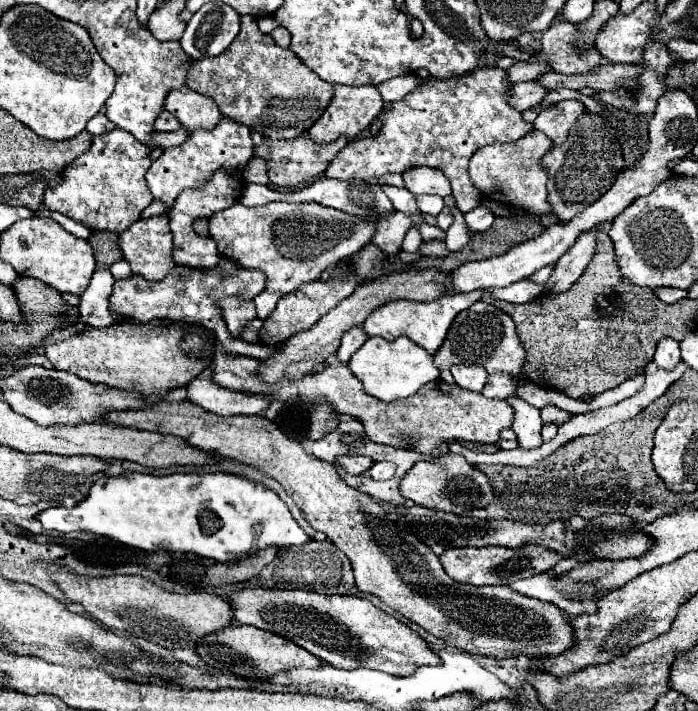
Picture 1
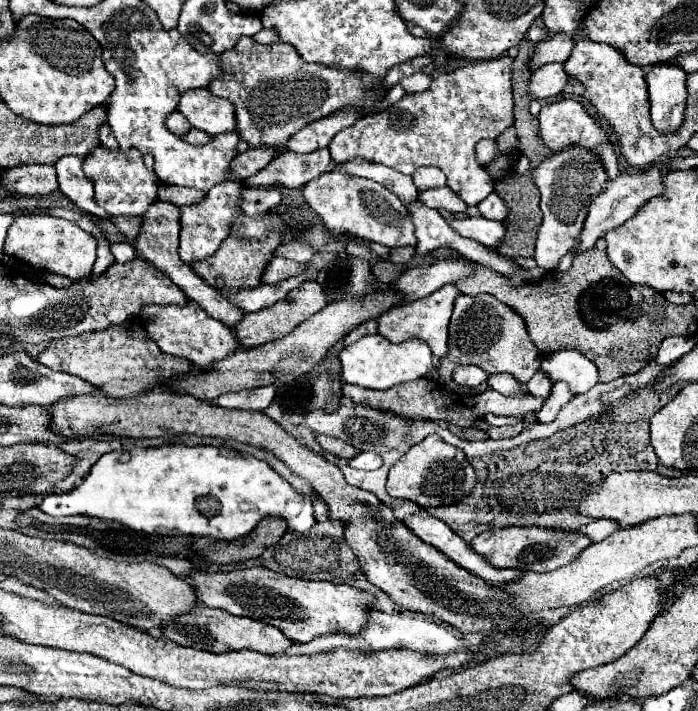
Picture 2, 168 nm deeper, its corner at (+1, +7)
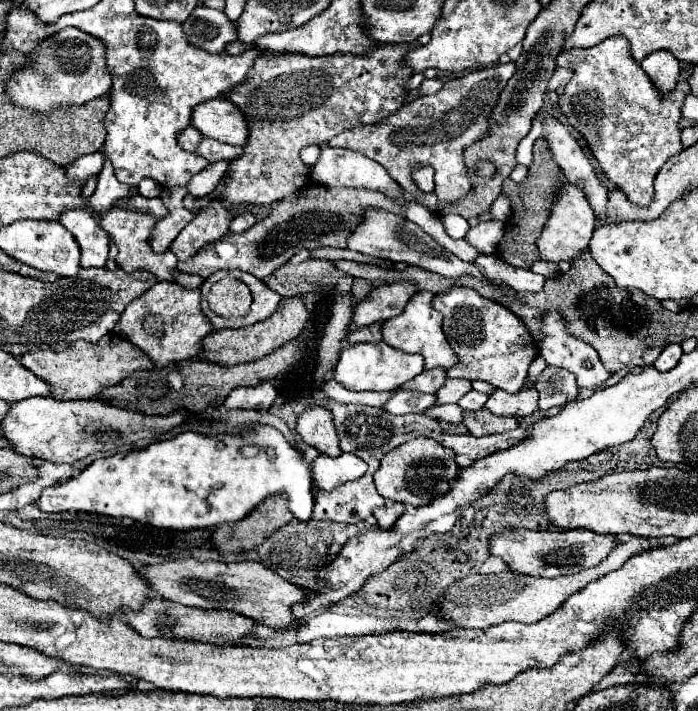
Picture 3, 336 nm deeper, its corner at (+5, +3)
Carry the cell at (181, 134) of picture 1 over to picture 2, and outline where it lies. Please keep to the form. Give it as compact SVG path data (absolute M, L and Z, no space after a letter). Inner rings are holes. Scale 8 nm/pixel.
M189 129L185 135L181 135L181 139L187 143L193 143L193 145L205 145L211 139L211 135L207 135L199 129Z

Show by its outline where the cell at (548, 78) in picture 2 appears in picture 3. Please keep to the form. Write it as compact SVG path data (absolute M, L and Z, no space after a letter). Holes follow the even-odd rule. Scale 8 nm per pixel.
M557 69L549 81L549 91L555 91L557 87L565 87L571 81L573 71L571 69Z

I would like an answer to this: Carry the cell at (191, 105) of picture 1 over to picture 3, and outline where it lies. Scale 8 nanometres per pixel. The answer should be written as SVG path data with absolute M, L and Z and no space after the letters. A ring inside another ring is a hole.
M211 99L193 109L191 123L205 137L227 145L247 143L247 121L229 99Z

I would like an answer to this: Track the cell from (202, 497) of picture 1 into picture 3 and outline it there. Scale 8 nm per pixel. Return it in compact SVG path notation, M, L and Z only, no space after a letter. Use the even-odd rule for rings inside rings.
M253 423L251 427L251 430L245 433L222 434L217 437L185 431L179 433L175 439L151 443L141 451L129 451L125 457L113 455L107 459L97 459L89 467L85 467L77 477L67 479L67 483L43 489L43 495L37 505L45 513L85 511L109 517L131 517L135 521L151 523L153 527L163 529L189 531L219 523L237 523L265 497L285 493L289 497L291 513L299 521L309 521L313 511L311 471L303 451L293 447L277 429L269 425Z

